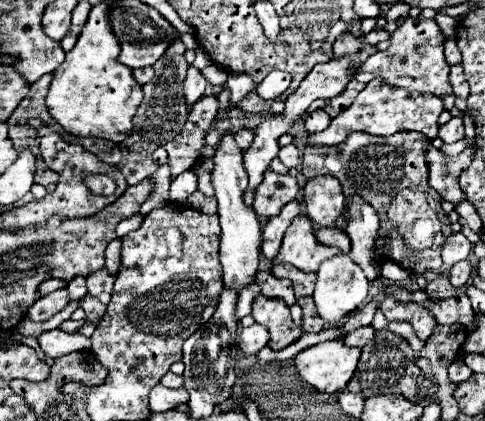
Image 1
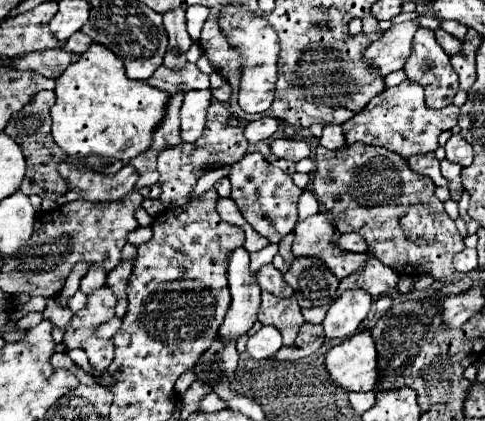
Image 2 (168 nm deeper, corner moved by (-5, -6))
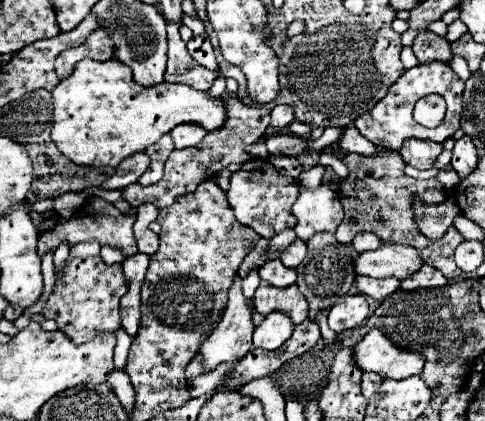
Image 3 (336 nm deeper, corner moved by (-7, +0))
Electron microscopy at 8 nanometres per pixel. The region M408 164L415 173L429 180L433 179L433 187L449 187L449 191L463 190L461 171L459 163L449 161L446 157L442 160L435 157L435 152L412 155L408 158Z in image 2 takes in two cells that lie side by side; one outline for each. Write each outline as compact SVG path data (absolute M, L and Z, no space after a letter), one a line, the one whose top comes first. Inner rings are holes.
M435 152L412 155L408 158L408 164L415 173L429 180L433 179L433 187L449 187L449 181L443 177L440 169L440 160L435 157Z
M446 157L440 160L440 169L443 177L449 181L449 191L461 191L463 190L463 181L461 181L461 171L463 169L459 163L449 161Z

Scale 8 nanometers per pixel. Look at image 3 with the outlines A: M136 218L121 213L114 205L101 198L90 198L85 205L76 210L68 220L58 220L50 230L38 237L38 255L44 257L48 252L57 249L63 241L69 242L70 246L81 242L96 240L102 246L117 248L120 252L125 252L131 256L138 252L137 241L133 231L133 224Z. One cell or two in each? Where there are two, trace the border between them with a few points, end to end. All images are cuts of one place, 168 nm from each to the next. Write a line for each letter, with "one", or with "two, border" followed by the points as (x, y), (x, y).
A: one

